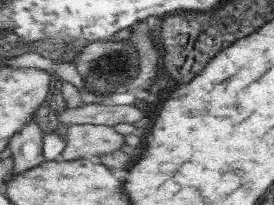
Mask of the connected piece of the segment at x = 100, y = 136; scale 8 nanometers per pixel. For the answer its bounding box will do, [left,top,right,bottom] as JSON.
[62,124,126,161]

